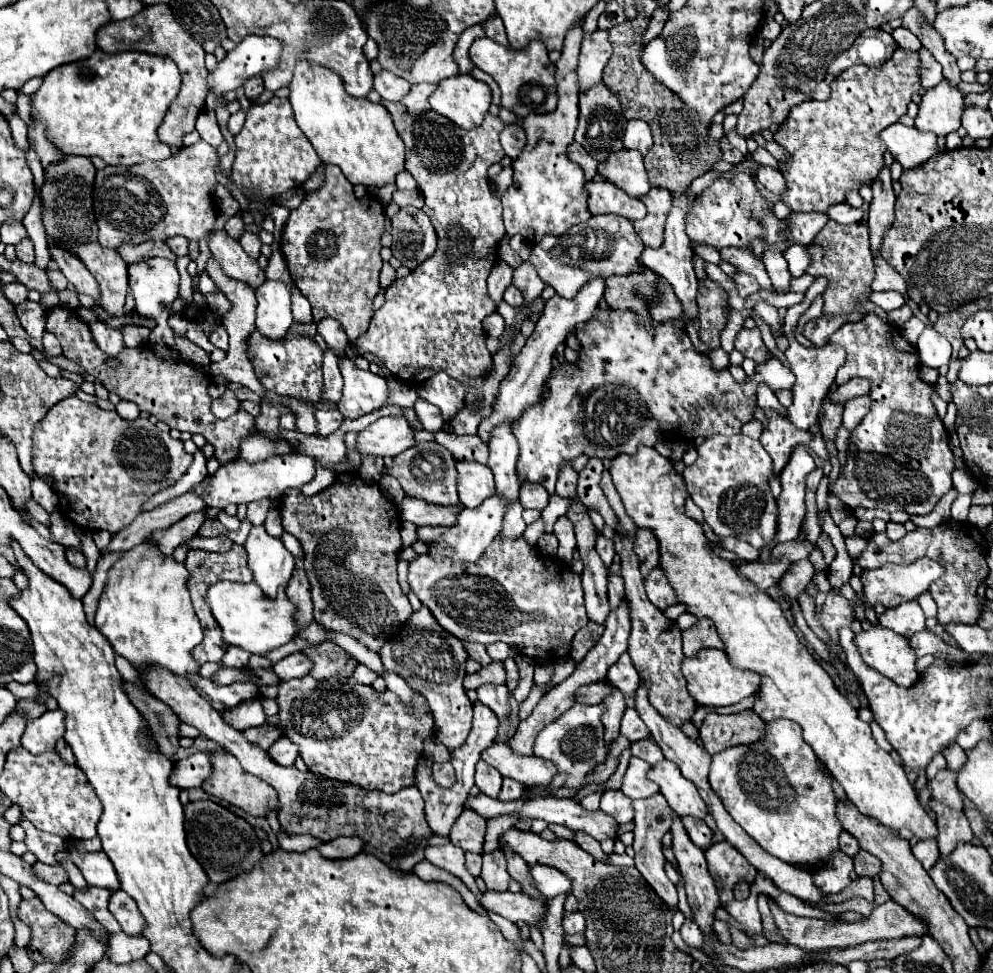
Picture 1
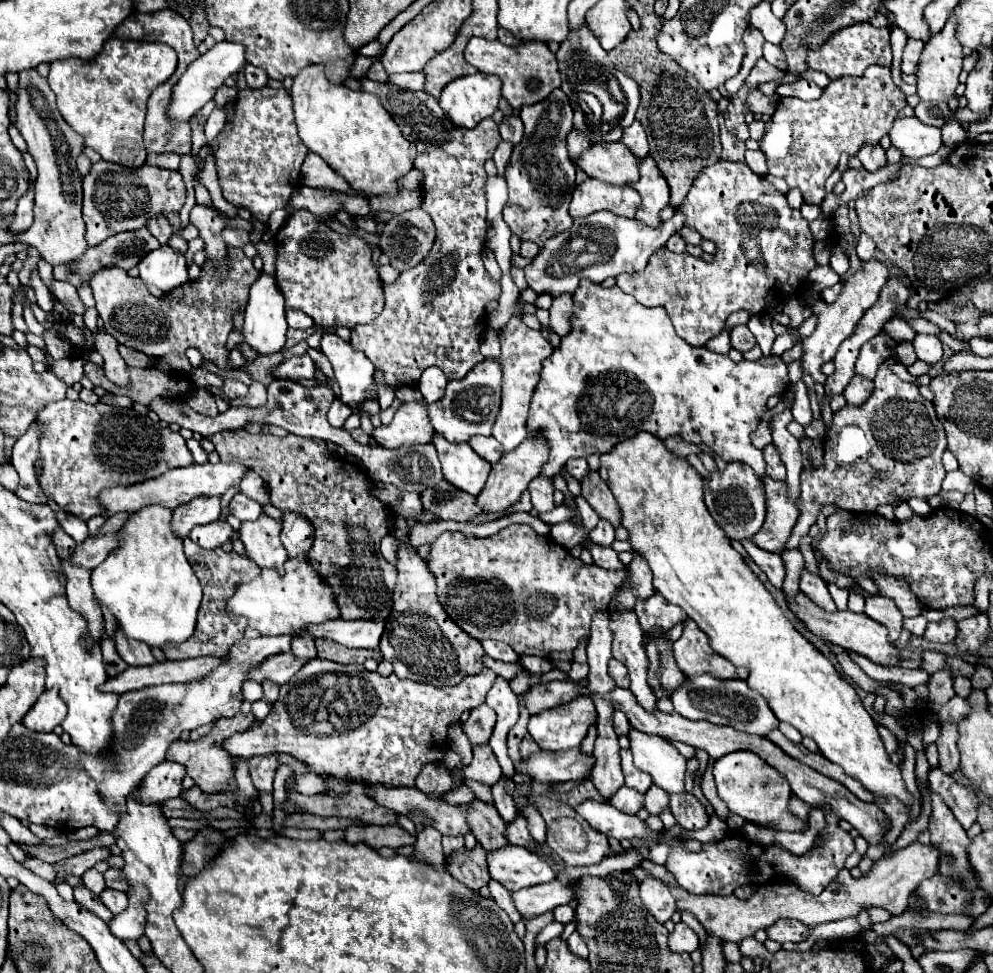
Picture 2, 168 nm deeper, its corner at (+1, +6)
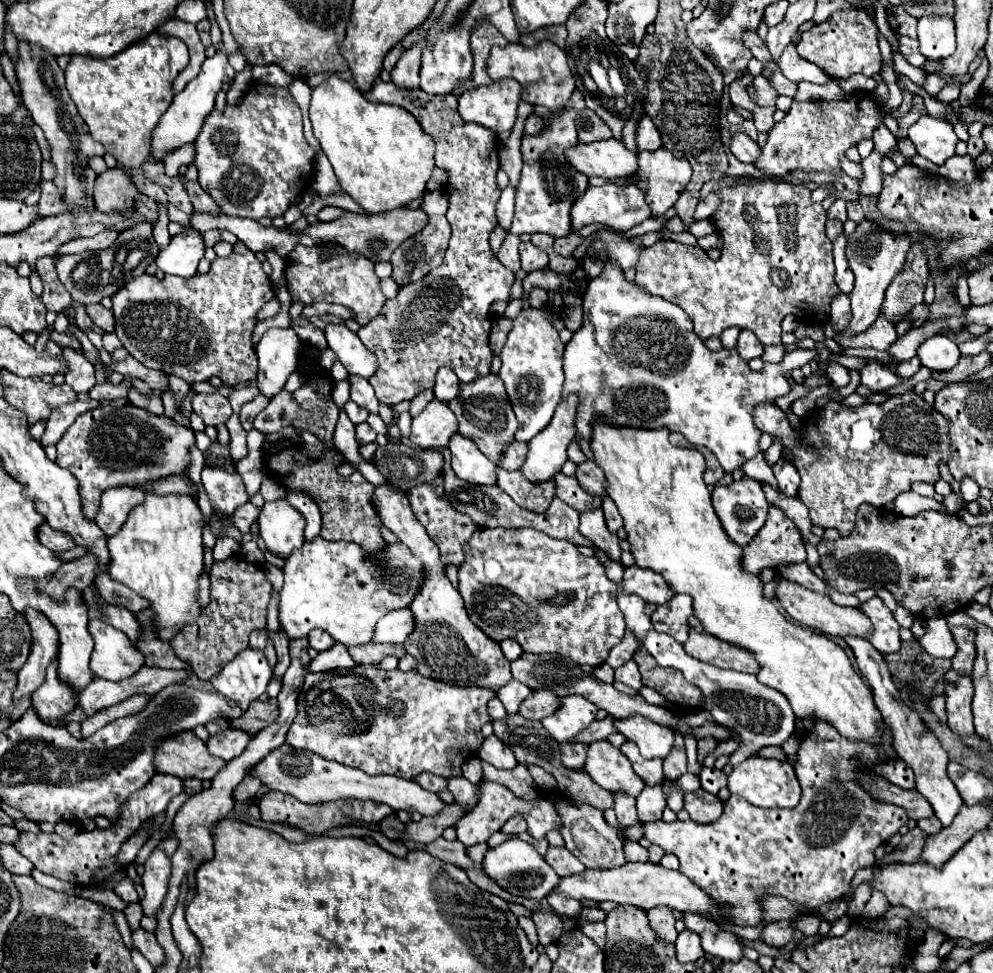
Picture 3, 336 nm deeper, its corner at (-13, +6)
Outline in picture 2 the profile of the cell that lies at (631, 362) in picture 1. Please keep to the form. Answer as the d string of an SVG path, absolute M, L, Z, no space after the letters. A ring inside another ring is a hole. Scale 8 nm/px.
M582 283L574 293L570 323L572 331L562 337L560 347L544 361L526 421L528 437L542 435L550 447L550 457L542 465L542 475L554 477L564 469L568 459L606 453L620 441L646 431L658 439L682 435L682 439L696 445L704 441L726 463L744 461L760 479L766 477L762 451L752 447L750 435L766 413L768 397L782 395L790 387L788 369L780 357L772 355L758 361L734 363L728 355L714 353L706 347L692 347L676 335L672 321L662 307L648 309L620 287L604 289L594 283Z

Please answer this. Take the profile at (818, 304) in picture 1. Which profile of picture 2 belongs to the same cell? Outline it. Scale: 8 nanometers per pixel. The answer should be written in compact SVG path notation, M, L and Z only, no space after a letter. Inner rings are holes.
M838 243L832 247L832 253L830 253L830 267L832 267L838 275L844 275L844 273L848 271L848 267L850 267L848 255L846 255L846 251L844 251Z

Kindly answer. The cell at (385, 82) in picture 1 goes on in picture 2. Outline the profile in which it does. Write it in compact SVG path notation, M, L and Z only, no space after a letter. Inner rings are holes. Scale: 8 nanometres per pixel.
M422 71L418 73L396 73L388 77L388 83L400 87L400 89L410 89L410 91L420 91L424 85L424 75Z

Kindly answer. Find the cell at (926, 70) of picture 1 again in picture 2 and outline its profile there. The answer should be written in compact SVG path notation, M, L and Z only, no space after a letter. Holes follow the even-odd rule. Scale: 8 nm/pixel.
M908 39L904 47L904 57L902 57L902 73L904 75L916 75L918 69L918 59L924 49L924 43L918 39Z

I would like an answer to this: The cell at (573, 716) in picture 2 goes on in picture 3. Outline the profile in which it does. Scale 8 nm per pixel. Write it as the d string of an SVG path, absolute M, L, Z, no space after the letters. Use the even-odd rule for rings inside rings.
M568 695L560 701L556 713L542 719L542 725L558 743L572 743L572 739L596 719L596 711L598 707L588 699Z

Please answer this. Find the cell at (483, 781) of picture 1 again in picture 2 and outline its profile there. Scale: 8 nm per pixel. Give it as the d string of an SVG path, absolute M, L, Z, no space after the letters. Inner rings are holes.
M490 745L474 747L474 759L464 769L464 777L470 779L470 781L484 783L488 787L492 787L502 777L502 769L498 767L498 761L494 759L494 753L490 751Z

